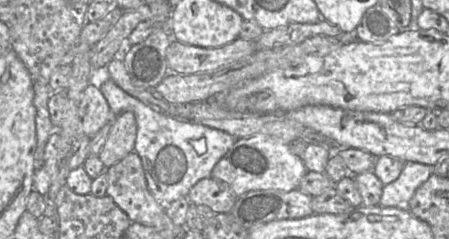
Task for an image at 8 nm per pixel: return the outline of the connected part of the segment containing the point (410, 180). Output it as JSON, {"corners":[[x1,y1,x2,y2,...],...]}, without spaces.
{"corners":[[405,162,400,176,384,185,379,205,409,210,409,202,416,190,433,174,433,167,416,162]]}

